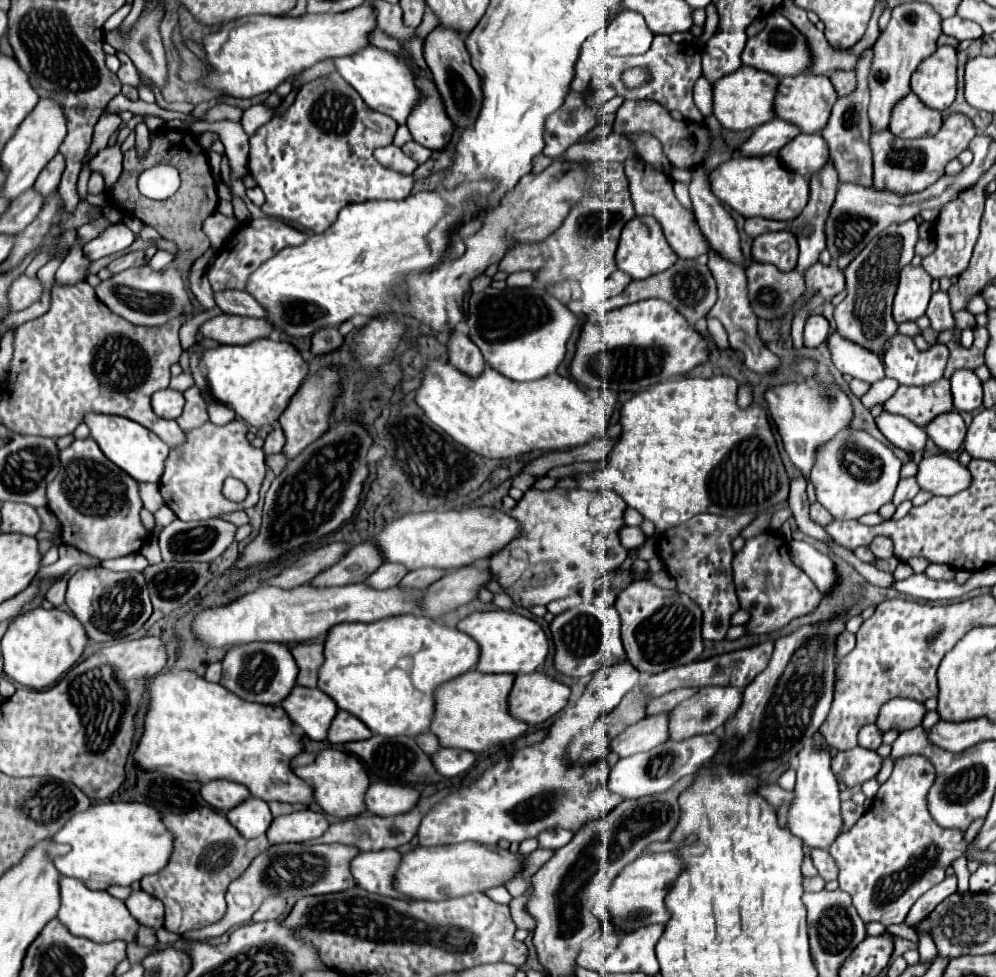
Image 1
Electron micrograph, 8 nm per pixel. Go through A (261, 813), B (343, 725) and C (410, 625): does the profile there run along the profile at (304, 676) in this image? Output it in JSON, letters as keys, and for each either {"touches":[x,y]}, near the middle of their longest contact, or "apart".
{"A":"apart","B":"apart","C":{"touches":[321,664]}}

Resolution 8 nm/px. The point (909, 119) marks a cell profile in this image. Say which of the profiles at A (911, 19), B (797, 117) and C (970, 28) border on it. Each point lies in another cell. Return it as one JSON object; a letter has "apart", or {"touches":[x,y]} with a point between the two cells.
{"A":{"touches":[894,106]},"B":"apart","C":"apart"}

